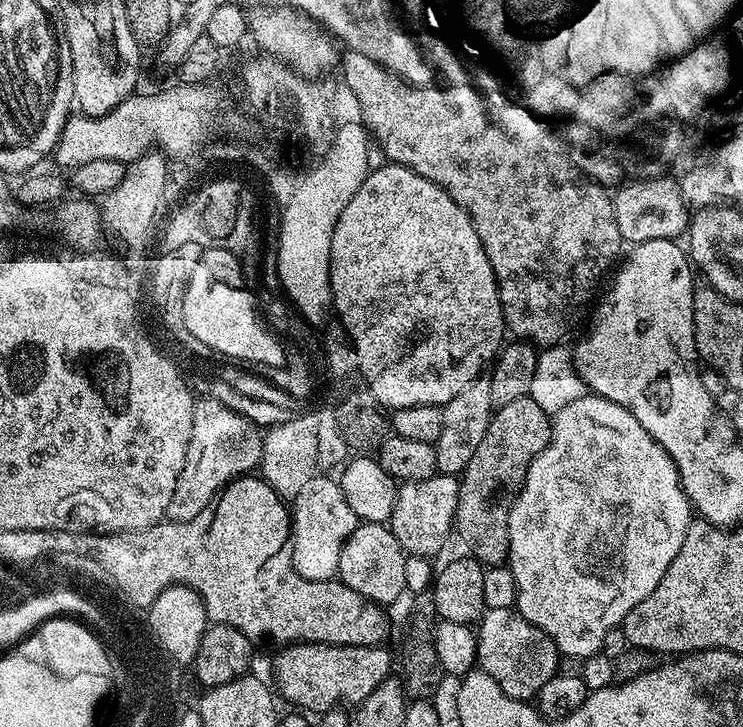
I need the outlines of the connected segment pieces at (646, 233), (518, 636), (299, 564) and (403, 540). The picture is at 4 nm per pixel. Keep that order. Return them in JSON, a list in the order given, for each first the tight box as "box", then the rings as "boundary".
[{"box":[612,178,690,246],"boundary":[[[668,178],[621,187],[615,193],[612,209],[618,234],[625,245],[639,246],[647,240],[676,240],[689,230],[690,208],[680,197],[679,187]]]},{"box":[476,608,562,702],"boundary":[[[488,608],[476,633],[477,661],[481,671],[490,674],[515,700],[528,702],[535,699],[541,687],[559,673],[562,655],[555,643],[542,629],[524,620],[511,608]]]},{"box":[290,475,358,580],"boundary":[[[331,475],[313,476],[290,504],[294,570],[298,570],[298,574],[302,574],[302,578],[307,580],[331,580],[339,573],[338,558],[342,554],[342,546],[350,538],[350,534],[354,534],[358,523],[339,483],[328,476]]]},{"box":[390,474,460,558],"boundary":[[[437,474],[399,485],[390,527],[408,556],[436,558],[443,550],[448,535],[453,535],[459,498],[460,480],[454,476]]]}]

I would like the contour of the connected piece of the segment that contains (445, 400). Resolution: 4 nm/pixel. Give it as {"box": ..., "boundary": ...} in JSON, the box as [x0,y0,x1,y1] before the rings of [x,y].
{"box":[330,166,506,409],"boundary":[[[399,166],[383,167],[378,169],[375,167],[369,171],[368,177],[364,179],[364,185],[358,190],[358,194],[354,194],[354,198],[350,198],[350,202],[346,202],[346,210],[342,210],[334,226],[334,234],[330,242],[332,308],[335,315],[336,312],[340,315],[339,323],[343,325],[353,347],[357,350],[361,374],[371,387],[373,396],[381,409],[413,408],[423,404],[443,406],[449,404],[464,388],[471,386],[472,381],[483,373],[480,371],[484,367],[487,369],[495,361],[505,343],[506,325],[500,291],[496,285],[494,270],[482,250],[482,242],[474,226],[460,211],[459,206],[444,195],[435,184],[421,180],[420,177],[412,175],[411,172]]]}

